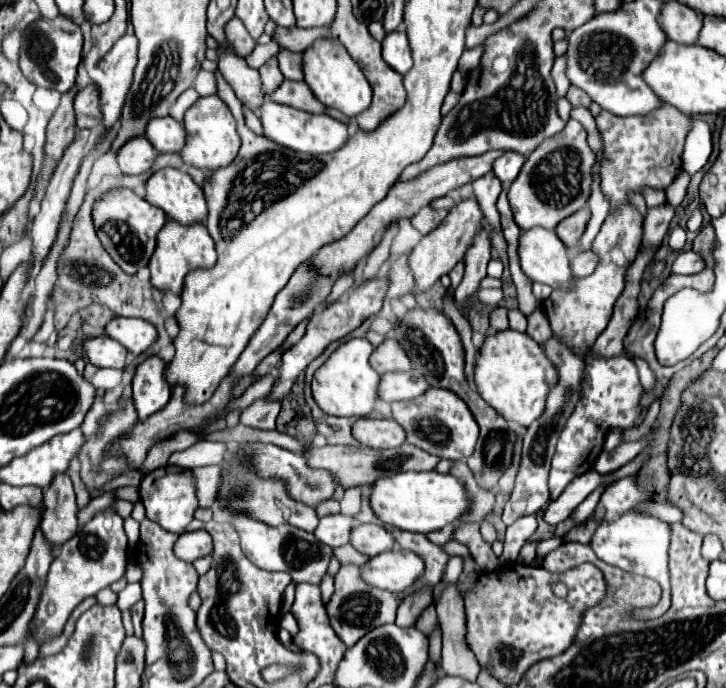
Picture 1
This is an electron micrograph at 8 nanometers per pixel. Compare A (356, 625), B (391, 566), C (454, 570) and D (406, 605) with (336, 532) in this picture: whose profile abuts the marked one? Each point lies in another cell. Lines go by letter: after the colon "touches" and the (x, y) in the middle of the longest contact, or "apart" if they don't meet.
A: apart
B: apart
C: apart
D: apart

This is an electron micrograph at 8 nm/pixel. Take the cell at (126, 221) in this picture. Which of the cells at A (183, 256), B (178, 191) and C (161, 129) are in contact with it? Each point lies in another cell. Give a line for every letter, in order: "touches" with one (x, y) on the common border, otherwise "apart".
A: touches (156, 241)
B: touches (155, 207)
C: apart

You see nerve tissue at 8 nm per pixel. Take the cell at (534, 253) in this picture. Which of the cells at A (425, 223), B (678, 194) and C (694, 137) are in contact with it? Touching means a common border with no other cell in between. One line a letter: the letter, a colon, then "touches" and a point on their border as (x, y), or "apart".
A: apart
B: apart
C: apart

